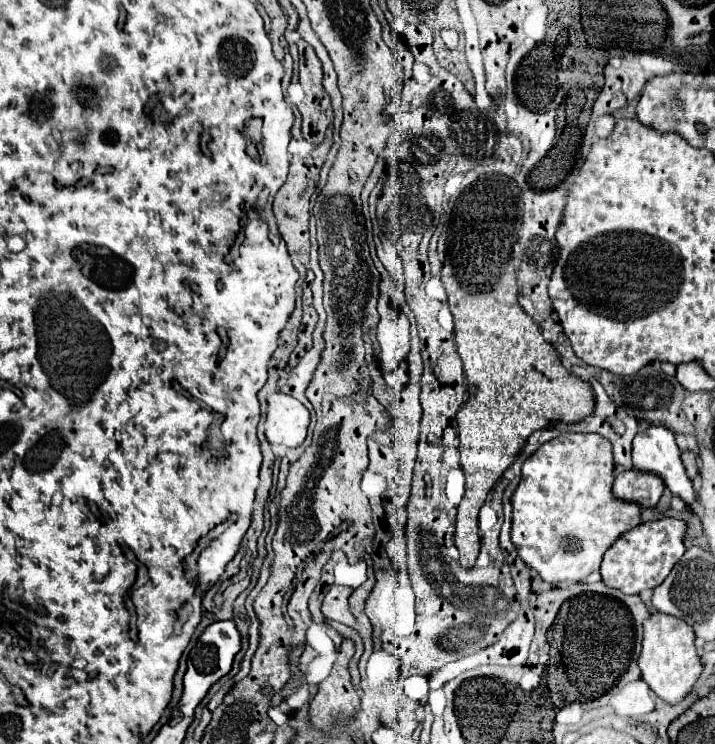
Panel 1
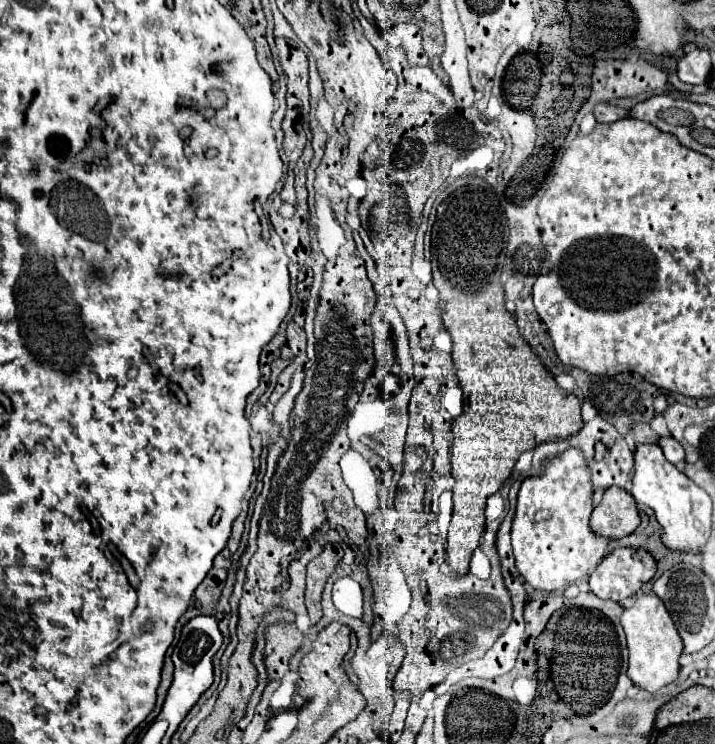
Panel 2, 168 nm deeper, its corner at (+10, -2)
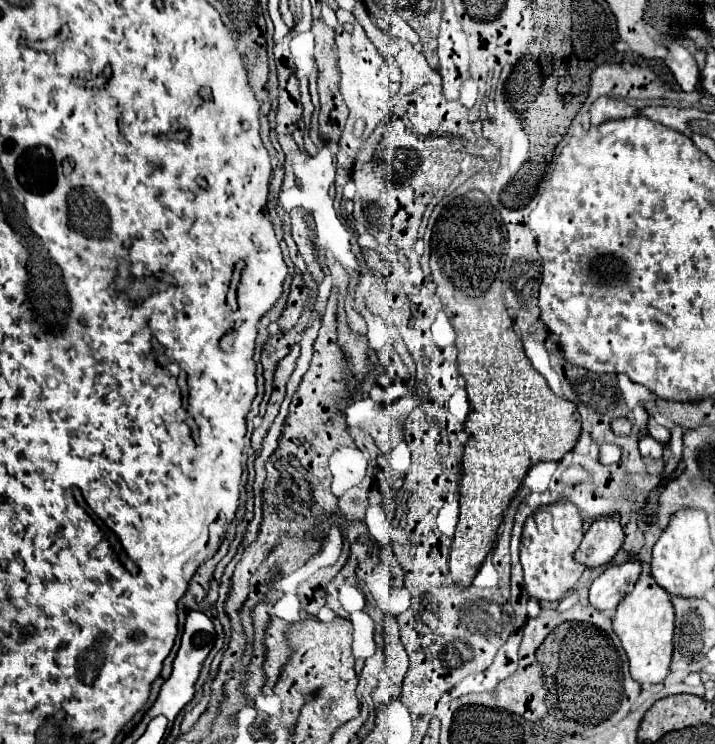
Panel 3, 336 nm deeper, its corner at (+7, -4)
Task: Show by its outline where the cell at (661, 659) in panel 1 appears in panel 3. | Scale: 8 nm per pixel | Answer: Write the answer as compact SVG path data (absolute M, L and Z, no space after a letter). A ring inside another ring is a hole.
M647 568L641 572L635 588L619 602L613 616L613 632L619 636L621 646L629 658L631 676L639 684L659 684L669 674L673 652L673 604L657 586Z

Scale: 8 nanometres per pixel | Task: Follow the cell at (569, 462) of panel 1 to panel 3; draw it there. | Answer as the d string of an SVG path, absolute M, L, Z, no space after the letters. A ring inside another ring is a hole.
M573 504L543 506L527 518L521 536L521 566L525 572L525 590L531 598L539 602L561 600L565 592L569 592L581 578L585 568L581 568L581 564L573 560L573 554L583 538L581 528L583 520L579 512L573 508Z

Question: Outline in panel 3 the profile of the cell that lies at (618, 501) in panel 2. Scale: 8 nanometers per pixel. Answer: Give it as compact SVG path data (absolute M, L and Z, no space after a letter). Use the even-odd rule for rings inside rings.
M619 518L595 520L577 548L575 560L587 568L599 568L617 554L617 550L623 546L623 540L625 534Z

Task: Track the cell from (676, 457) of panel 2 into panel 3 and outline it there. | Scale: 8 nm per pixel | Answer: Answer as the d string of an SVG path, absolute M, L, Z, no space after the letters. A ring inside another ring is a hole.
M649 416L649 420L647 420L647 430L649 430L649 434L651 434L657 442L661 442L661 444L667 444L667 440L669 440L669 436L671 436L671 434L669 434L669 428L657 424L655 416Z

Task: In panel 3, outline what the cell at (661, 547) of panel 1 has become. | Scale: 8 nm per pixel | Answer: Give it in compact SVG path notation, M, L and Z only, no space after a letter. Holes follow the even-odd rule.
M625 562L621 566L607 568L599 578L593 580L589 588L589 604L599 612L611 612L621 602L621 596L629 594L635 586L641 566Z

